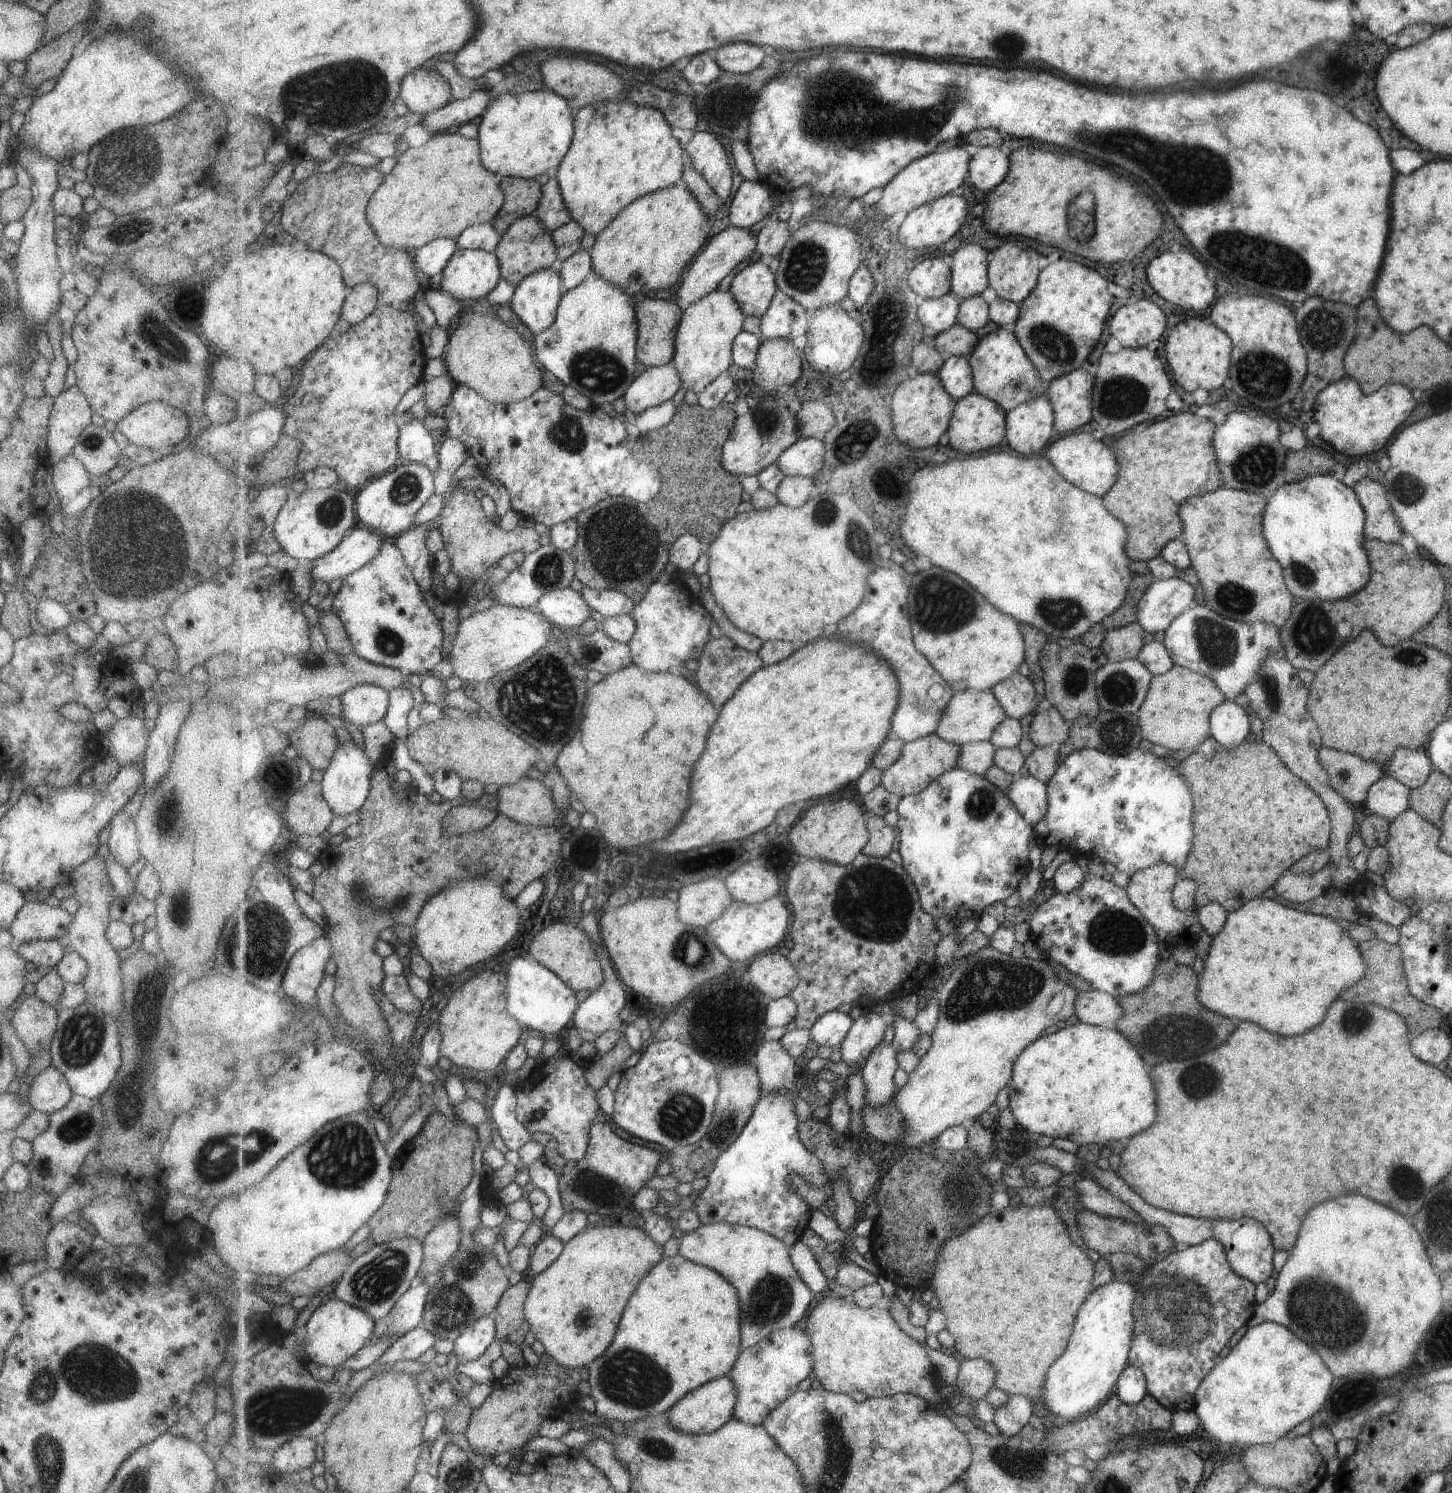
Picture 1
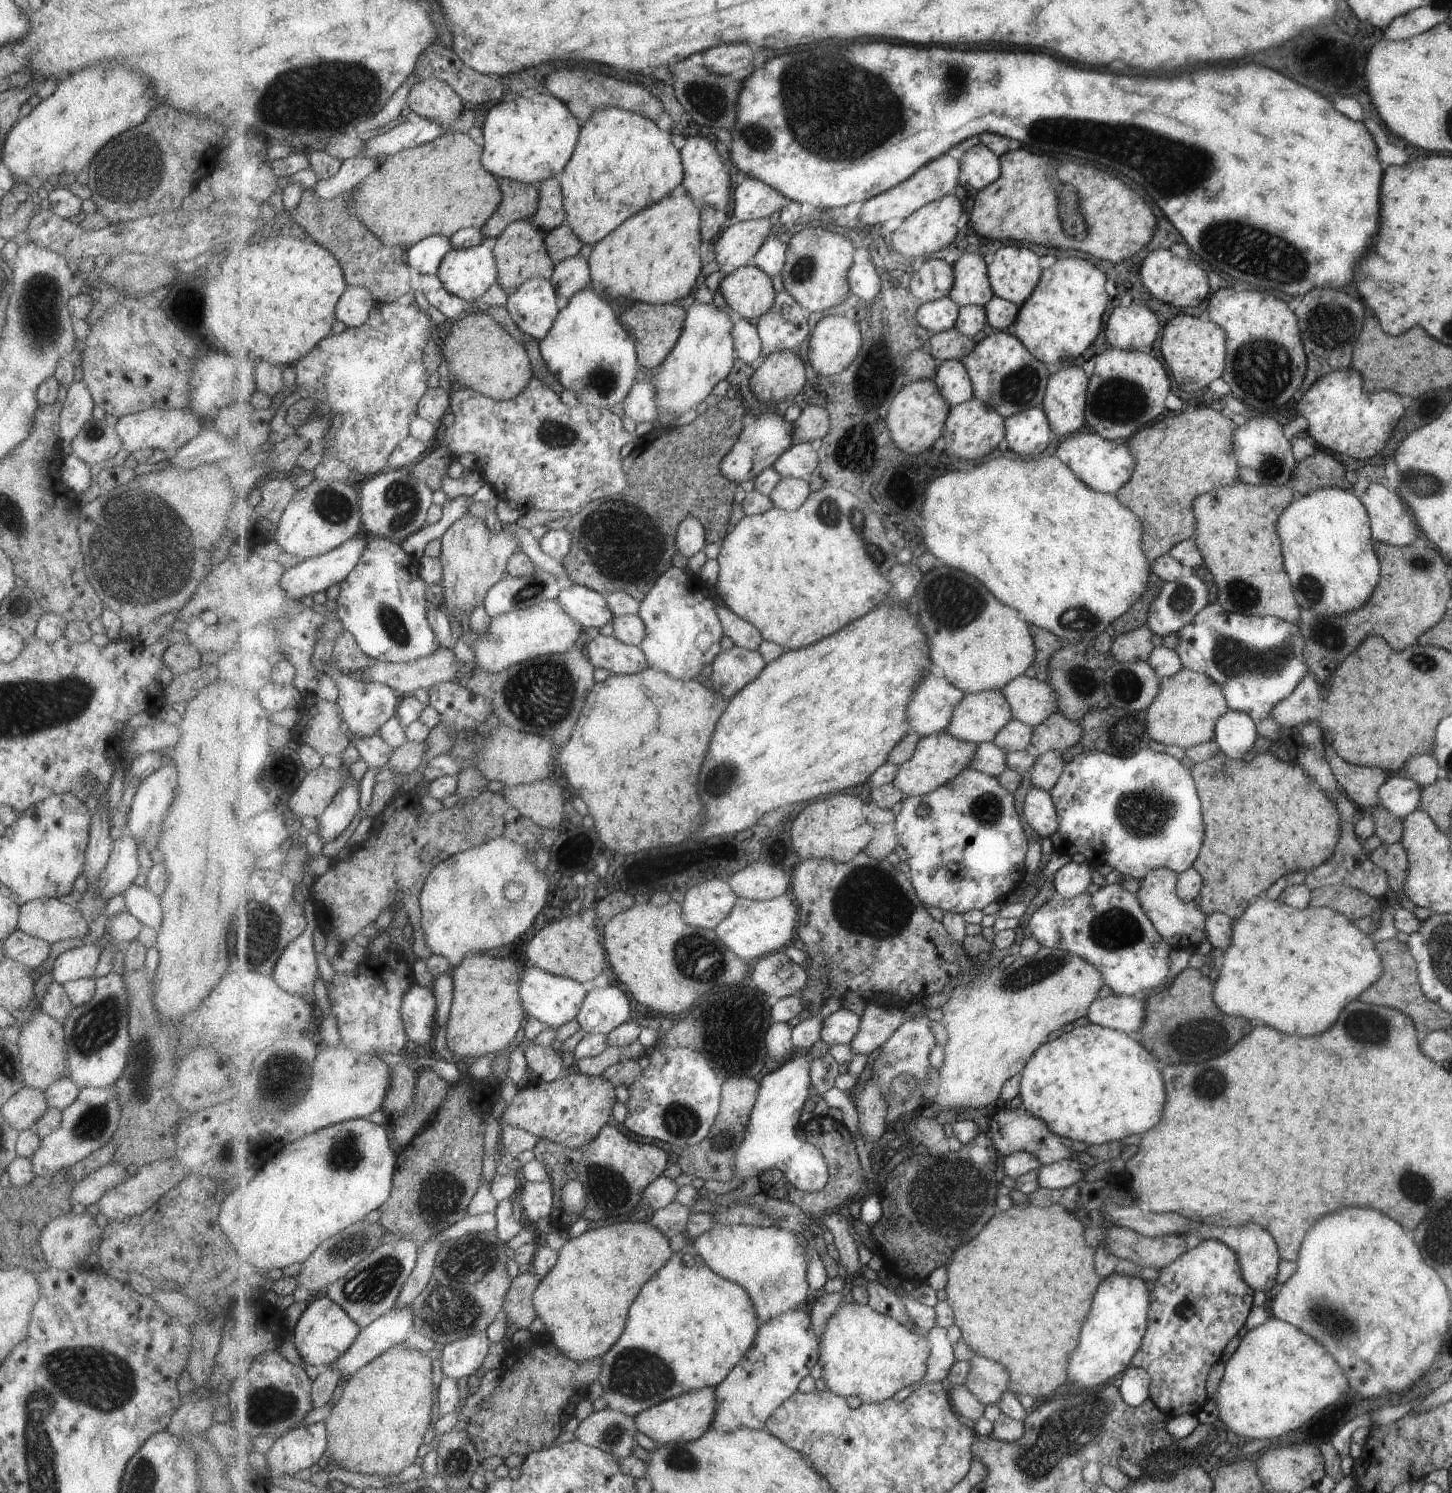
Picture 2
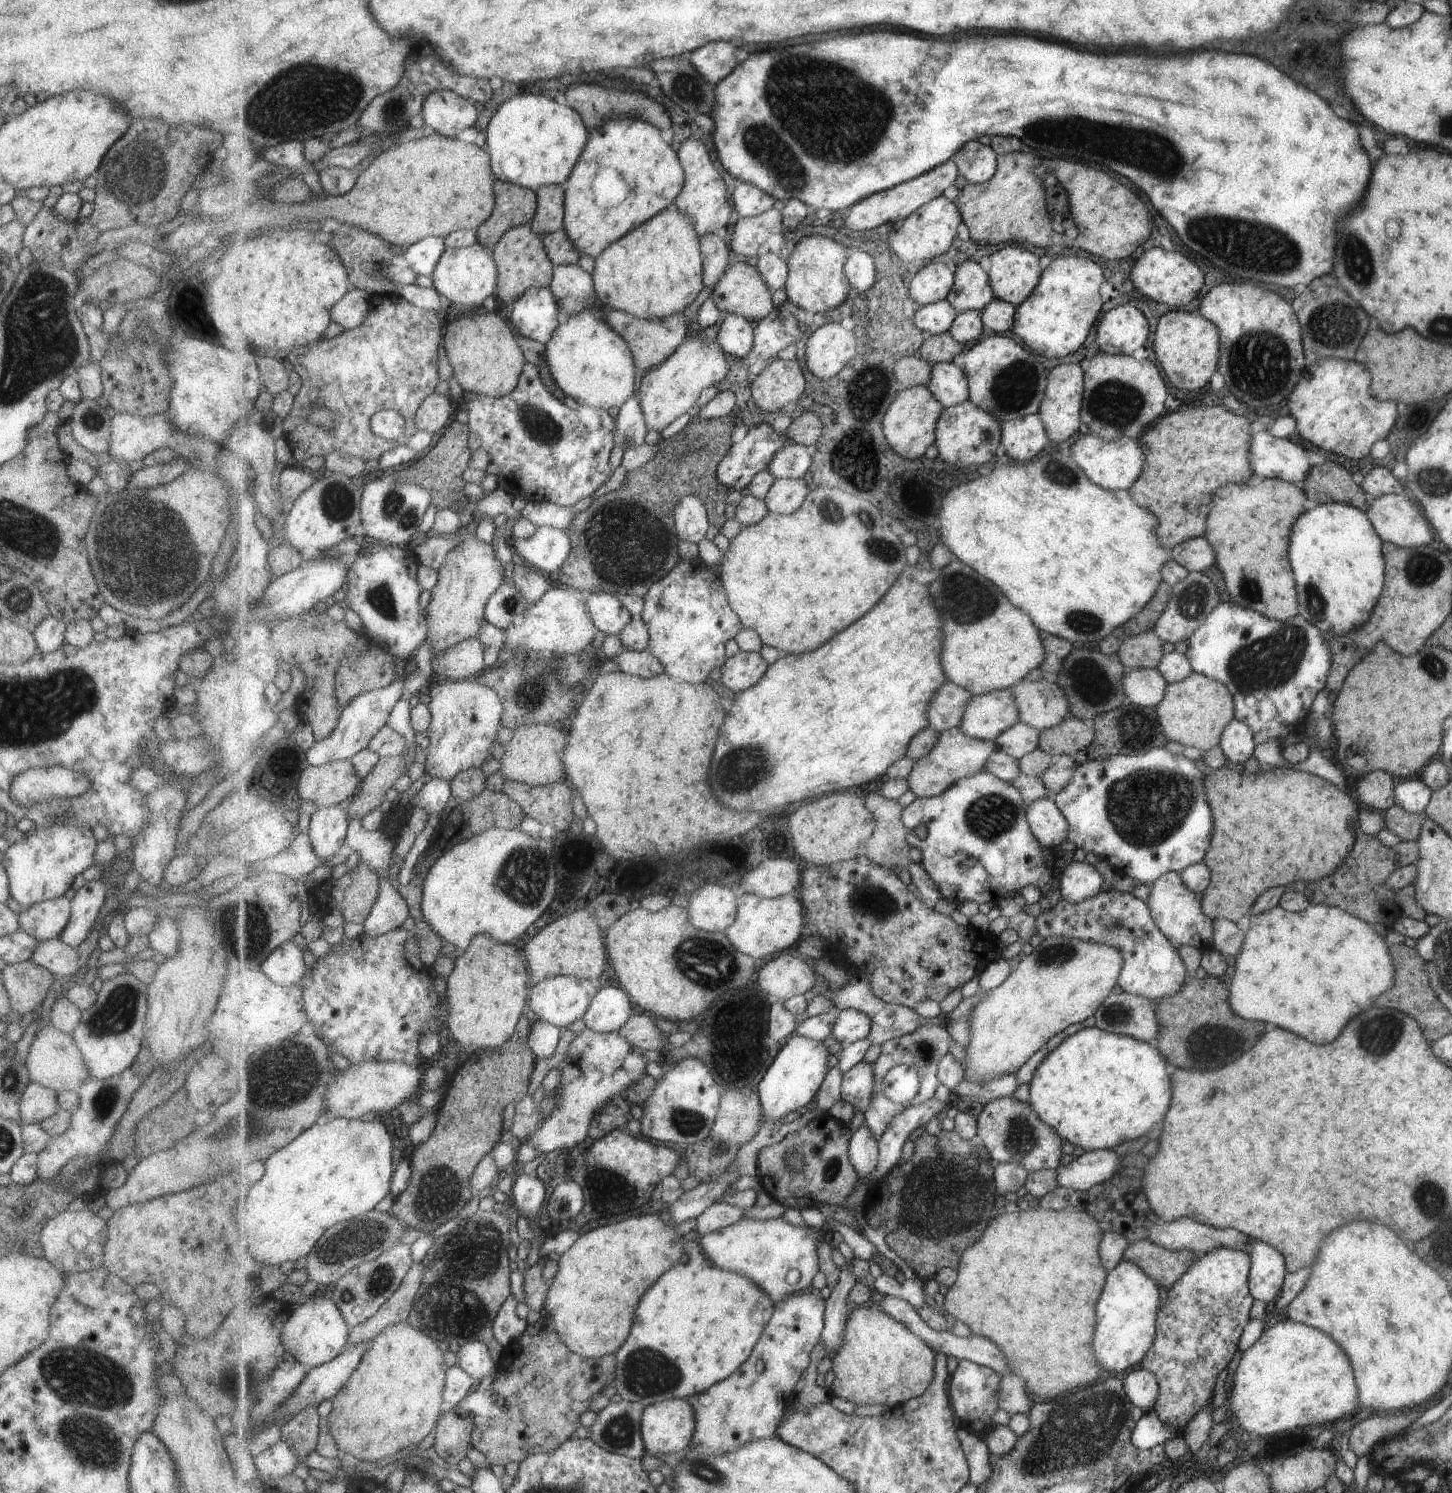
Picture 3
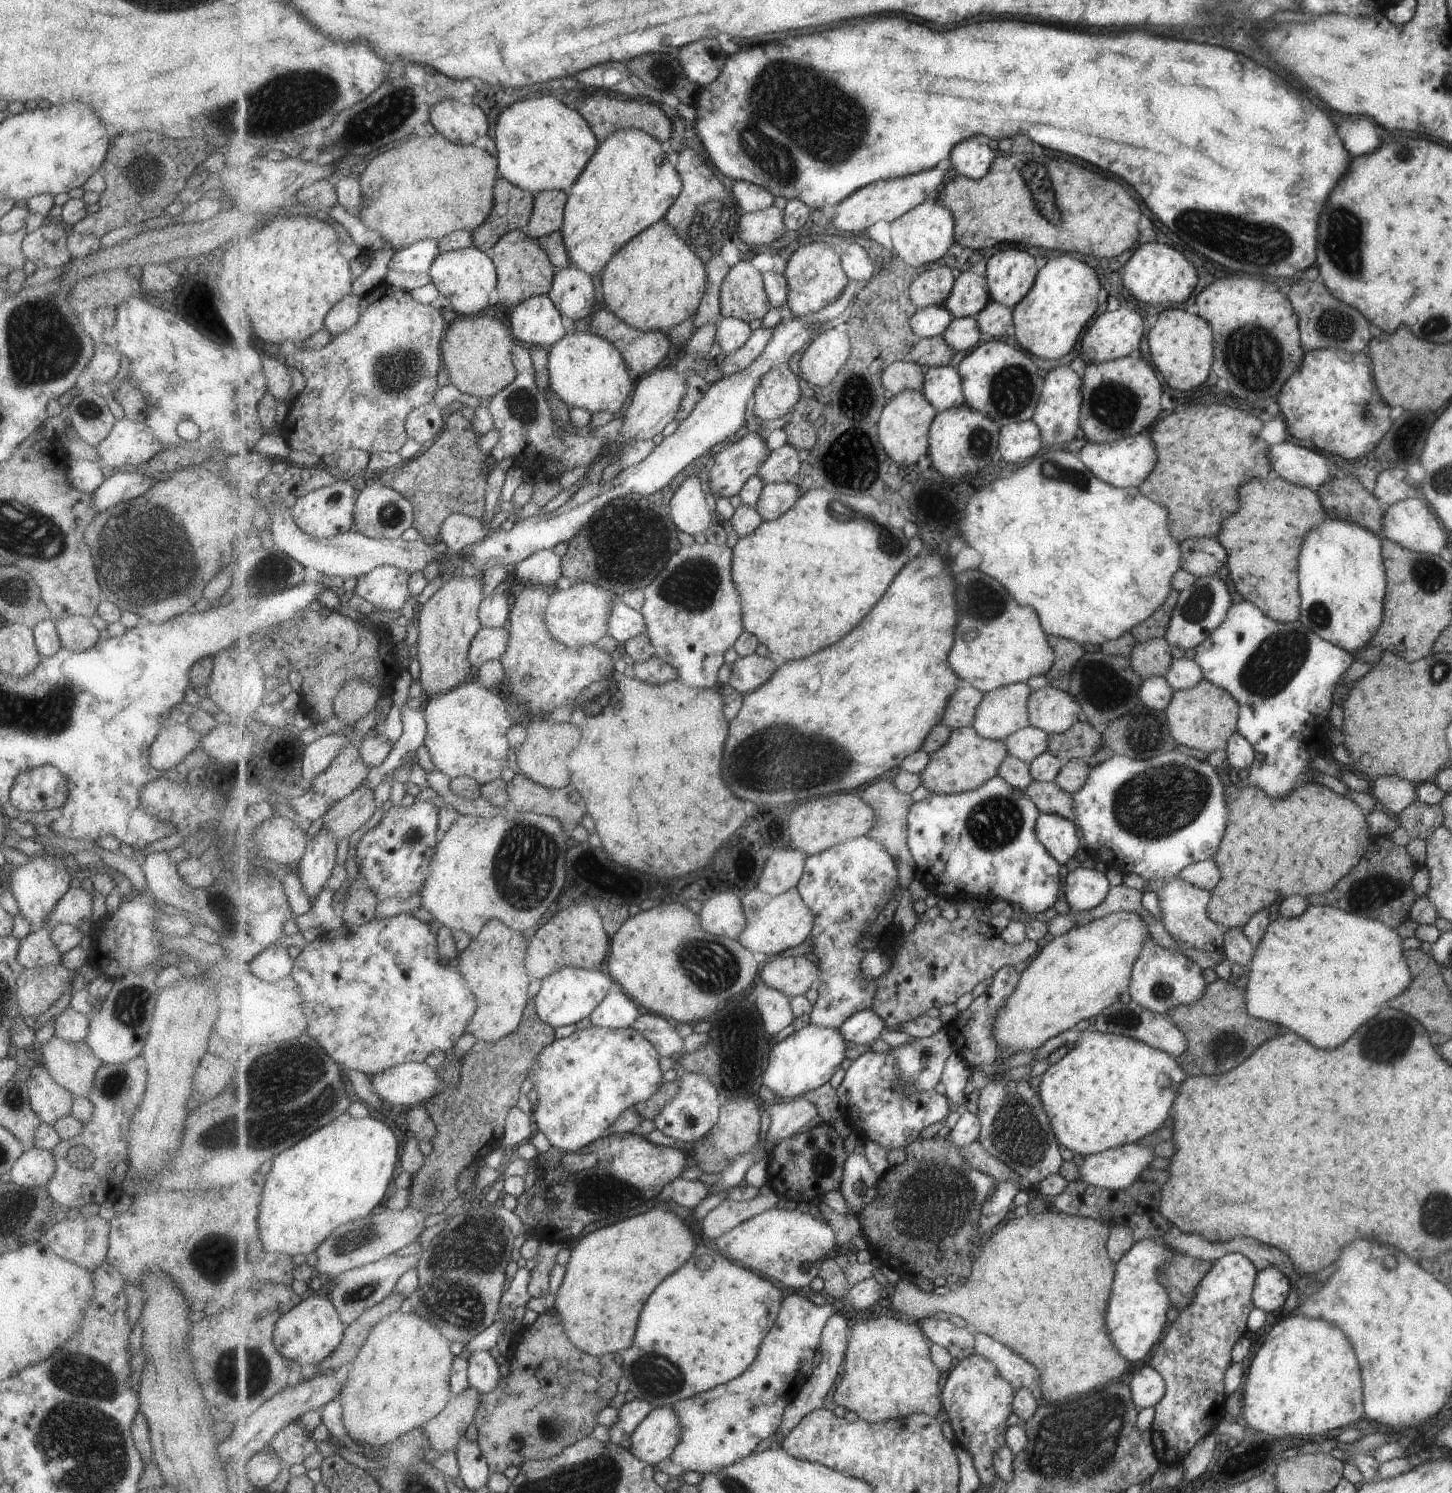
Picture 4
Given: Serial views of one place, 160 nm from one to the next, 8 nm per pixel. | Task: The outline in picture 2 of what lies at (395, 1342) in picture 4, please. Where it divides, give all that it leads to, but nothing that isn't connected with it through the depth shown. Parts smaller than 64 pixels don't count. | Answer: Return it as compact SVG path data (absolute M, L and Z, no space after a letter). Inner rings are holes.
M399 1343L369 1364L363 1365L363 1368L344 1381L342 1396L325 1420L329 1435L327 1454L337 1462L337 1467L363 1474L385 1476L397 1474L405 1466L419 1461L431 1433L435 1411L433 1361L425 1351L413 1350Z

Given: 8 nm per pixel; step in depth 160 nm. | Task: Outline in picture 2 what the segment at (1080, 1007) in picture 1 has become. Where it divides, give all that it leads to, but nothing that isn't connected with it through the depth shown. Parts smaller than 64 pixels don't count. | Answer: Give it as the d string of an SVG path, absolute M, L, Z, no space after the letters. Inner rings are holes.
M1150 992L1135 995L1109 994L1103 998L1097 997L1088 1006L1086 1016L1090 1023L1135 1034L1144 1021L1146 996Z

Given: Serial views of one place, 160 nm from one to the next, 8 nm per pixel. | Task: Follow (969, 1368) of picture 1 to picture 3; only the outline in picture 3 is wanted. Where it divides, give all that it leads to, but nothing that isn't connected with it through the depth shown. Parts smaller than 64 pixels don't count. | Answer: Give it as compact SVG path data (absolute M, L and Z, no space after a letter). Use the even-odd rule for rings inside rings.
M1015 1373L1001 1376L1000 1390L996 1395L1000 1408L1015 1415L1030 1415L1035 1402L1028 1391L1027 1381Z

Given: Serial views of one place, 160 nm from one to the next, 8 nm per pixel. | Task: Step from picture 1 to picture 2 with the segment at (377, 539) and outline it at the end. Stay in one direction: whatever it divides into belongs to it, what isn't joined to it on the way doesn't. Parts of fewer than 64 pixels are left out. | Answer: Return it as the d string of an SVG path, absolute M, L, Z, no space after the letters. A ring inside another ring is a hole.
M363 533L361 536L349 539L327 554L301 560L299 564L296 564L293 568L283 573L282 587L291 598L297 600L305 598L305 596L311 597L313 594L317 594L317 592L325 593L325 590L327 590L329 586L339 584L352 573L352 570L360 561L361 555L364 553L370 537L371 536L367 536L367 534Z

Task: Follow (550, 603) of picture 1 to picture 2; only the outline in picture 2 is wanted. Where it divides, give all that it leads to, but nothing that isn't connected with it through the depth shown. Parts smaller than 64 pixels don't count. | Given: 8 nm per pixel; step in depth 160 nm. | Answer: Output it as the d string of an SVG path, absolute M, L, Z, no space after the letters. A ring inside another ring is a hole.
M564 585L558 598L564 609L585 629L613 623L615 613L608 607L606 595L585 585Z

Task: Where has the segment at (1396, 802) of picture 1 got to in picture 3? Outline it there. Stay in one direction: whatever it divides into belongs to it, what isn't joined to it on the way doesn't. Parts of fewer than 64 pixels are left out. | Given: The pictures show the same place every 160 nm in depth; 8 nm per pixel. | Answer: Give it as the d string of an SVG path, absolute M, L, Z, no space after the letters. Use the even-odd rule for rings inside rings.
M1418 777L1399 779L1394 789L1397 804L1410 813L1421 813L1429 802L1430 788Z

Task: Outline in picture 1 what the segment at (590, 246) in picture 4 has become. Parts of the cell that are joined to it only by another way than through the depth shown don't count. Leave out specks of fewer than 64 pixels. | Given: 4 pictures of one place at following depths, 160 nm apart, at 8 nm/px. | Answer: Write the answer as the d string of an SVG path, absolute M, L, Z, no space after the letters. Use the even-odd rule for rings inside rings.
M629 100L593 102L575 112L576 133L569 152L557 168L557 178L573 220L594 236L599 236L633 200L672 187L682 178L686 153L673 136L673 128L661 110L639 106Z

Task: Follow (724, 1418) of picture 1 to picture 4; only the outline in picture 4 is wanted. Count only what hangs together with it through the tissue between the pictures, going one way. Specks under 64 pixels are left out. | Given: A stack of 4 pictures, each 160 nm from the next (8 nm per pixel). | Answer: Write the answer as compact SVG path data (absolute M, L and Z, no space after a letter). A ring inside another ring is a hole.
M671 1406L656 1407L636 1426L630 1451L644 1463L659 1466L675 1452L681 1431L679 1417Z

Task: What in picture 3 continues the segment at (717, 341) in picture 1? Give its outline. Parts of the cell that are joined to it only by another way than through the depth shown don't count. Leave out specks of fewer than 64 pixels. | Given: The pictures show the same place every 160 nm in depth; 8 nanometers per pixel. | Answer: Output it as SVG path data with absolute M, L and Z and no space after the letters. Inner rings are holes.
M699 333L682 344L661 366L651 369L640 382L637 395L646 418L648 430L662 433L673 420L689 412L689 408L699 400L701 393L727 376L729 362L725 350L719 342L705 344L699 340Z

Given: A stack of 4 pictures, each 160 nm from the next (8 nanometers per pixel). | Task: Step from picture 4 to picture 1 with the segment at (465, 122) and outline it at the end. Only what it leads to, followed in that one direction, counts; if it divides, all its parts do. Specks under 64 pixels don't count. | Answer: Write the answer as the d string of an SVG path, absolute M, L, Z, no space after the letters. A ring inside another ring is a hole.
M433 67L412 70L403 80L400 98L411 111L425 116L425 112L433 113L439 111L453 102L451 100L451 98L453 98L452 83L450 83L439 71L433 69Z

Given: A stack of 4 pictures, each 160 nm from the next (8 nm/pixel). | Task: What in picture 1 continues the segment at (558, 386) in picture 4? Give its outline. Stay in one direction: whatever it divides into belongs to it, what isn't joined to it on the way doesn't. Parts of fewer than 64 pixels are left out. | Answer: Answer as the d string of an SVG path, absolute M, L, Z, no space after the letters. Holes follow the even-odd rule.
M594 274L564 293L556 321L535 336L535 353L542 366L600 407L624 396L636 379L640 323L637 303L631 305L631 296Z

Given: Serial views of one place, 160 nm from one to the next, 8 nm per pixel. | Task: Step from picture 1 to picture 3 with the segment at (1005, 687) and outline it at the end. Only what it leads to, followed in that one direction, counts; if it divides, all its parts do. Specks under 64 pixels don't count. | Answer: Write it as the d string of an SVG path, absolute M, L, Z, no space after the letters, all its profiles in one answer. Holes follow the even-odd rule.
M1023 680L1011 688L1020 708L1021 722L1048 729L1070 716L1066 694L1057 683Z

